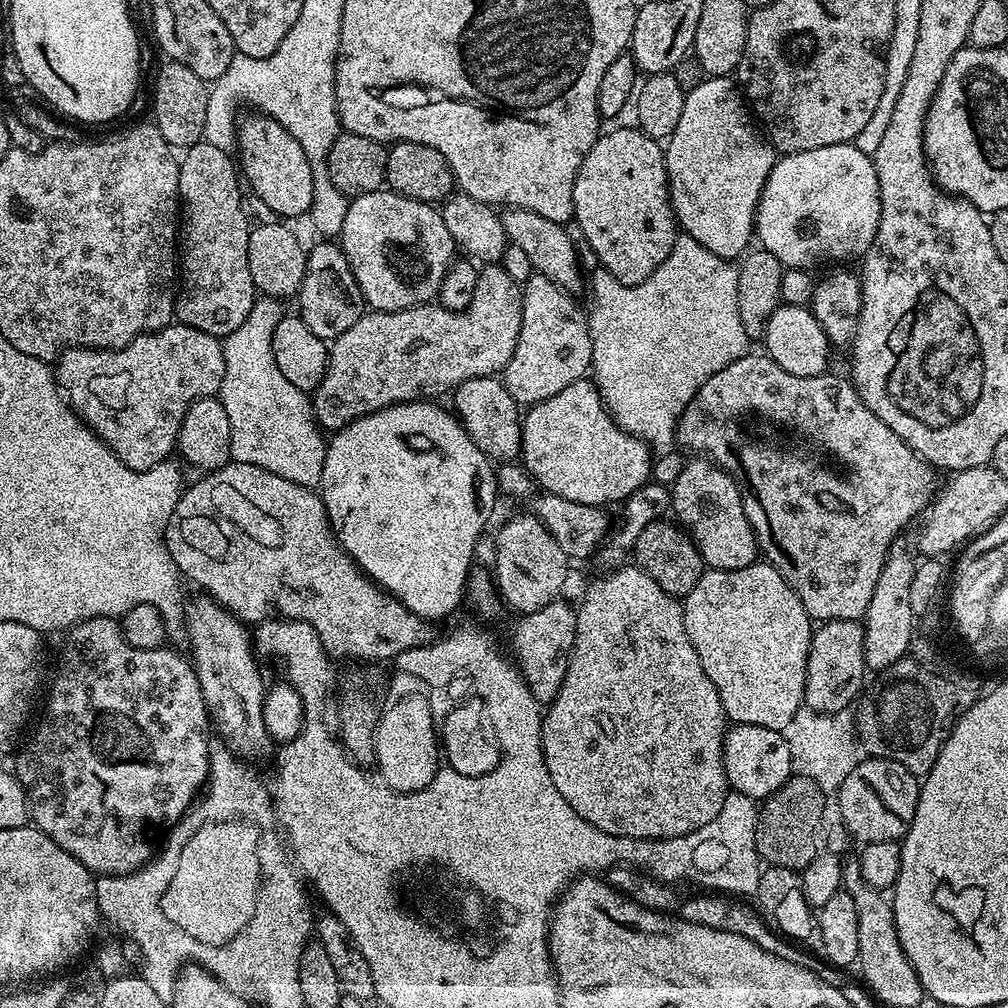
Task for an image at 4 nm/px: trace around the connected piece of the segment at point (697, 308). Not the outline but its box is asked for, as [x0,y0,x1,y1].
[586,234,750,454]

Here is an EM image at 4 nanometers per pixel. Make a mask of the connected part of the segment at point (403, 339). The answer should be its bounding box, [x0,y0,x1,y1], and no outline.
[311,263,522,433]

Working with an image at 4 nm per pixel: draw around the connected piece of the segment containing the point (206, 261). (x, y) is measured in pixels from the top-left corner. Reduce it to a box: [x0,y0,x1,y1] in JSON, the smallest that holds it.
[174,142,258,338]

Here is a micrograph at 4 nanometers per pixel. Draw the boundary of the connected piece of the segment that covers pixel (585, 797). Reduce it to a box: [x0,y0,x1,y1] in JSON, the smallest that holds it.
[540,566,730,840]

